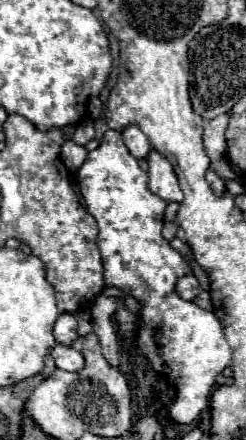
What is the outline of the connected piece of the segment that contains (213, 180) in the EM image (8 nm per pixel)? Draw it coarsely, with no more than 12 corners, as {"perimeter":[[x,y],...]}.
{"perimeter":[[210,169],[206,173],[208,185],[216,195],[224,195],[224,181]]}

